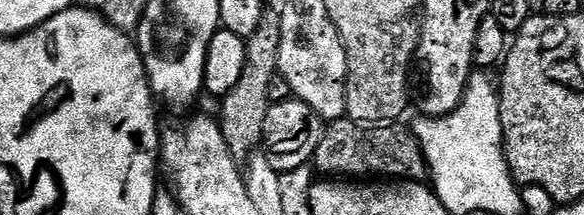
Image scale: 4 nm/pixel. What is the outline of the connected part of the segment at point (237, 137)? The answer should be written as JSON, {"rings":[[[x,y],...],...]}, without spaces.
{"rings":[[[265,21],[247,40],[248,52],[246,65],[242,69],[242,78],[238,85],[230,89],[230,93],[222,96],[224,103],[220,107],[218,122],[222,129],[222,137],[226,137],[226,145],[237,161],[244,161],[253,154],[252,146],[259,144],[264,138],[266,113],[270,106],[267,97],[270,81],[277,75],[278,45],[280,44],[280,28],[275,22]]]}

